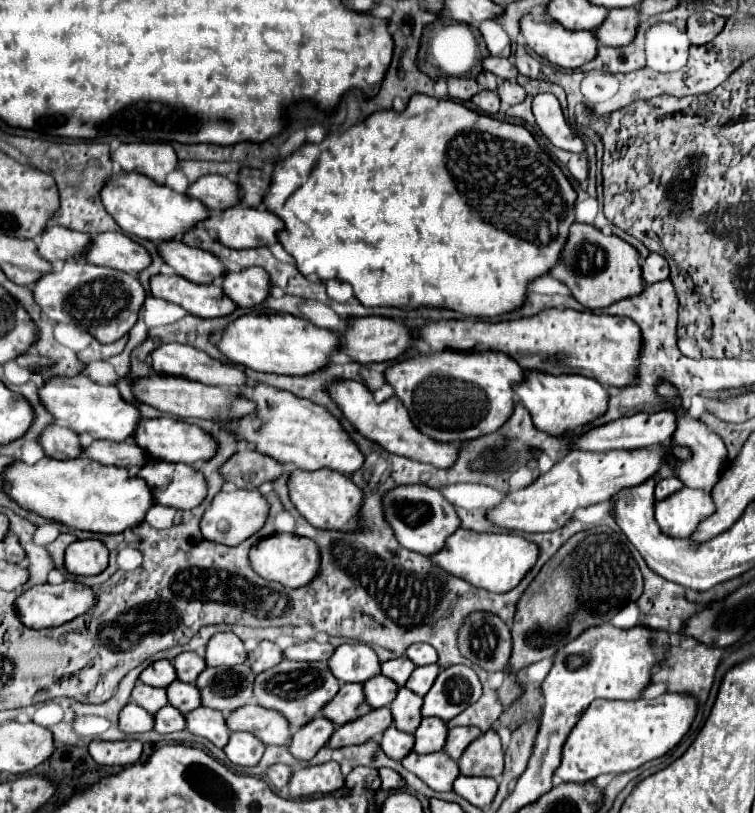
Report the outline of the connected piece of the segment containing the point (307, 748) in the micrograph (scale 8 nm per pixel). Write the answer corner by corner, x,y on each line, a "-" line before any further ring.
319,715
315,717
315,721
311,721
311,725
305,725
291,737
289,751
301,761
309,761
317,755
321,747
327,745
333,731
335,731
335,725
327,717

